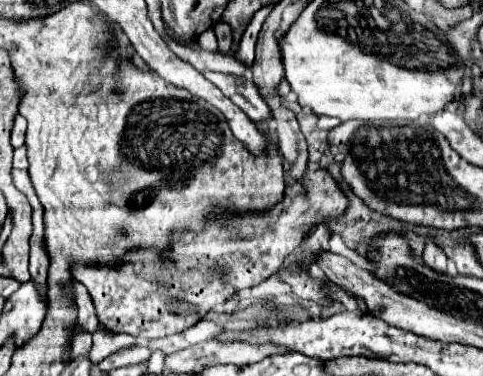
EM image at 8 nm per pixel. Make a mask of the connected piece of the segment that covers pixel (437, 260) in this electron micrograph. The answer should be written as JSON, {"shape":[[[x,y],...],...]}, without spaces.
{"shape":[[[429,240],[429,242],[425,244],[423,262],[425,262],[427,266],[439,270],[439,272],[445,272],[445,262],[447,262],[447,258],[445,258],[445,252],[441,250],[441,246],[437,246],[433,240]]]}

